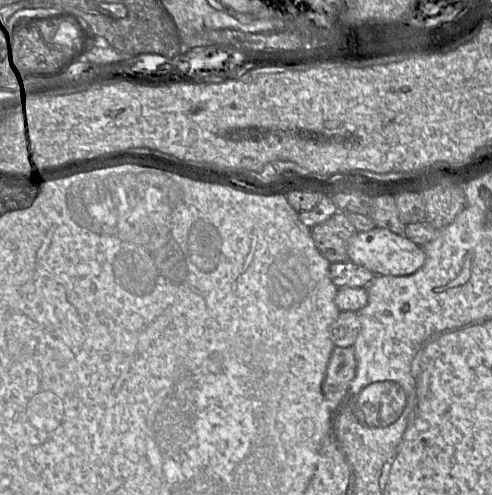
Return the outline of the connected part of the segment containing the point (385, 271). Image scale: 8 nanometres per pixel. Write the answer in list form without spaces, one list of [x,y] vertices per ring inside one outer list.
[[[379,227],[367,232],[357,232],[348,243],[347,255],[348,261],[368,269],[374,275],[383,276],[408,276],[415,273],[425,262],[423,247],[403,234]]]

